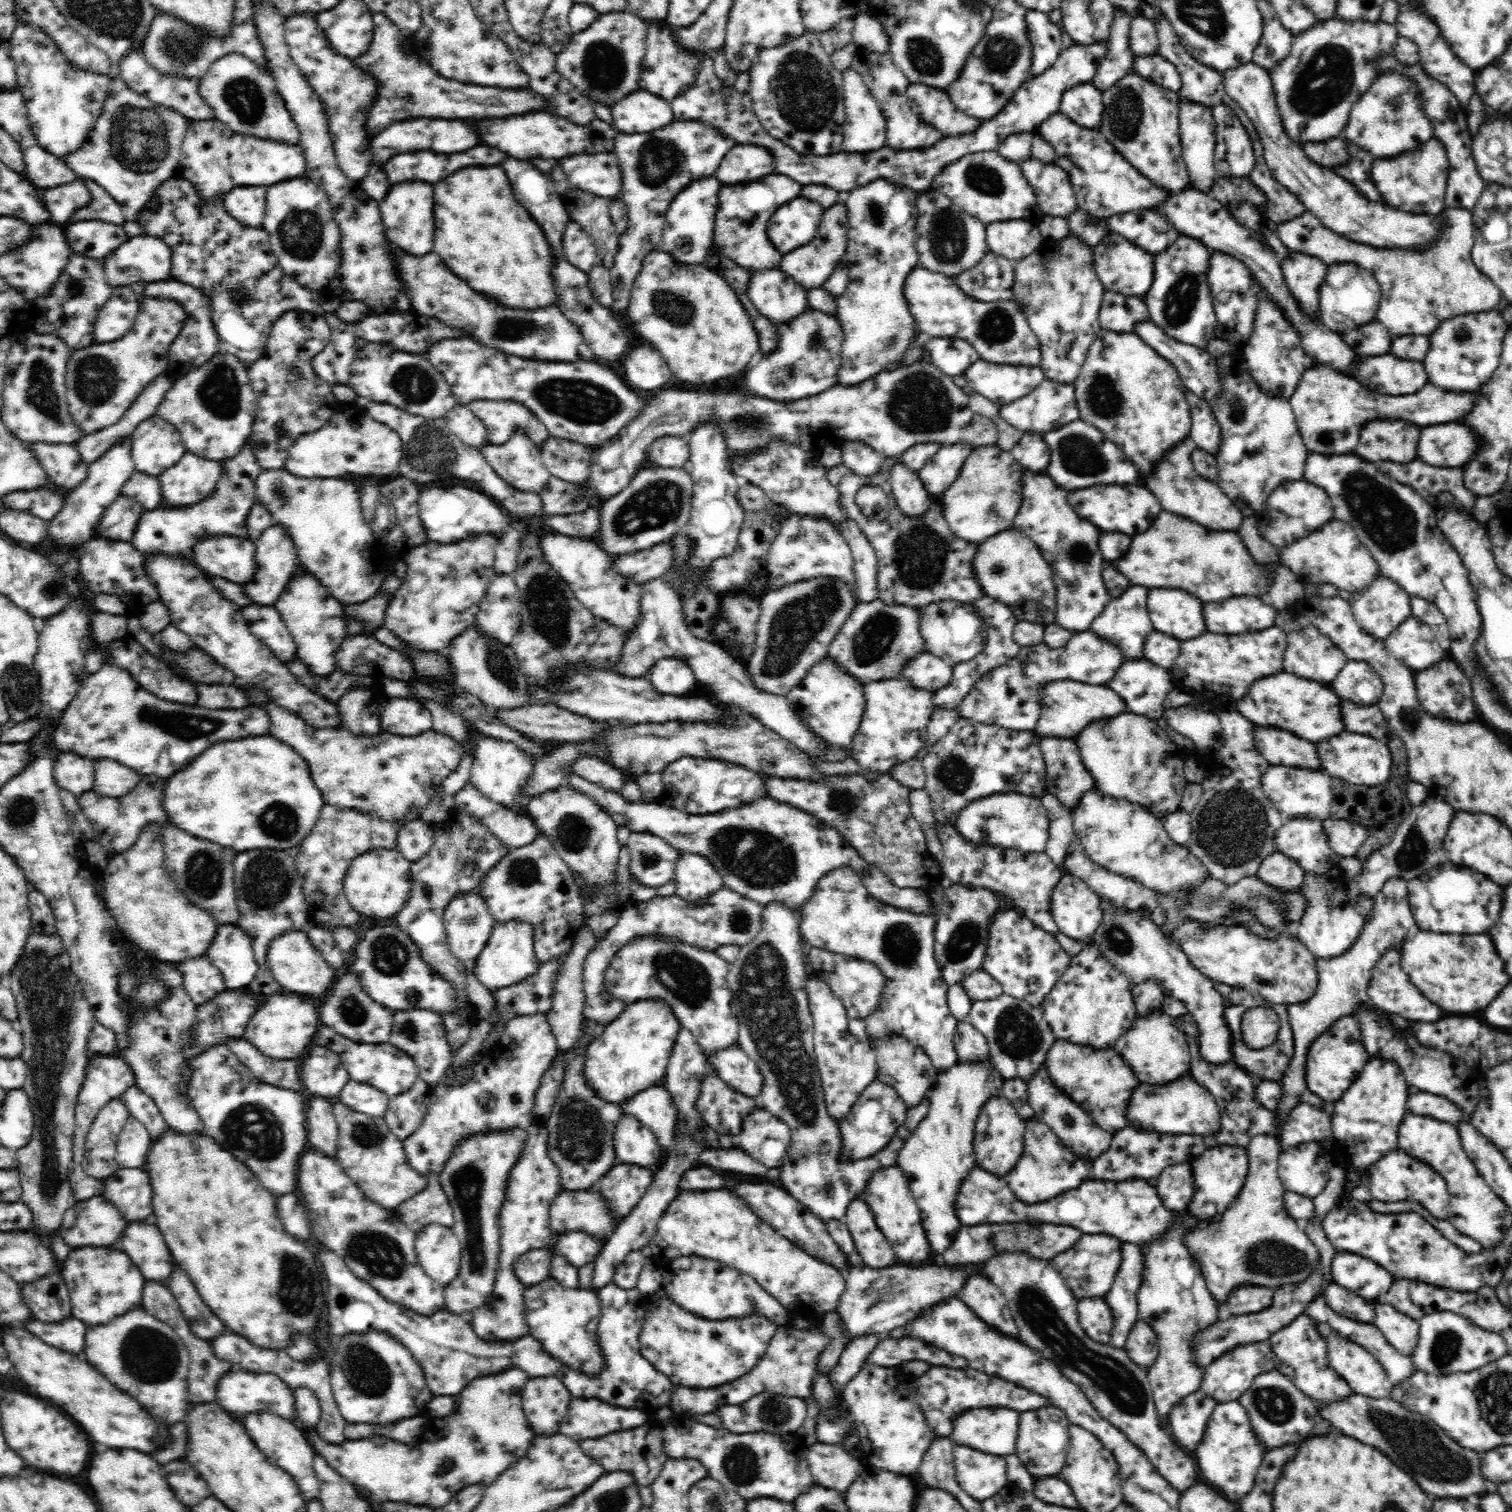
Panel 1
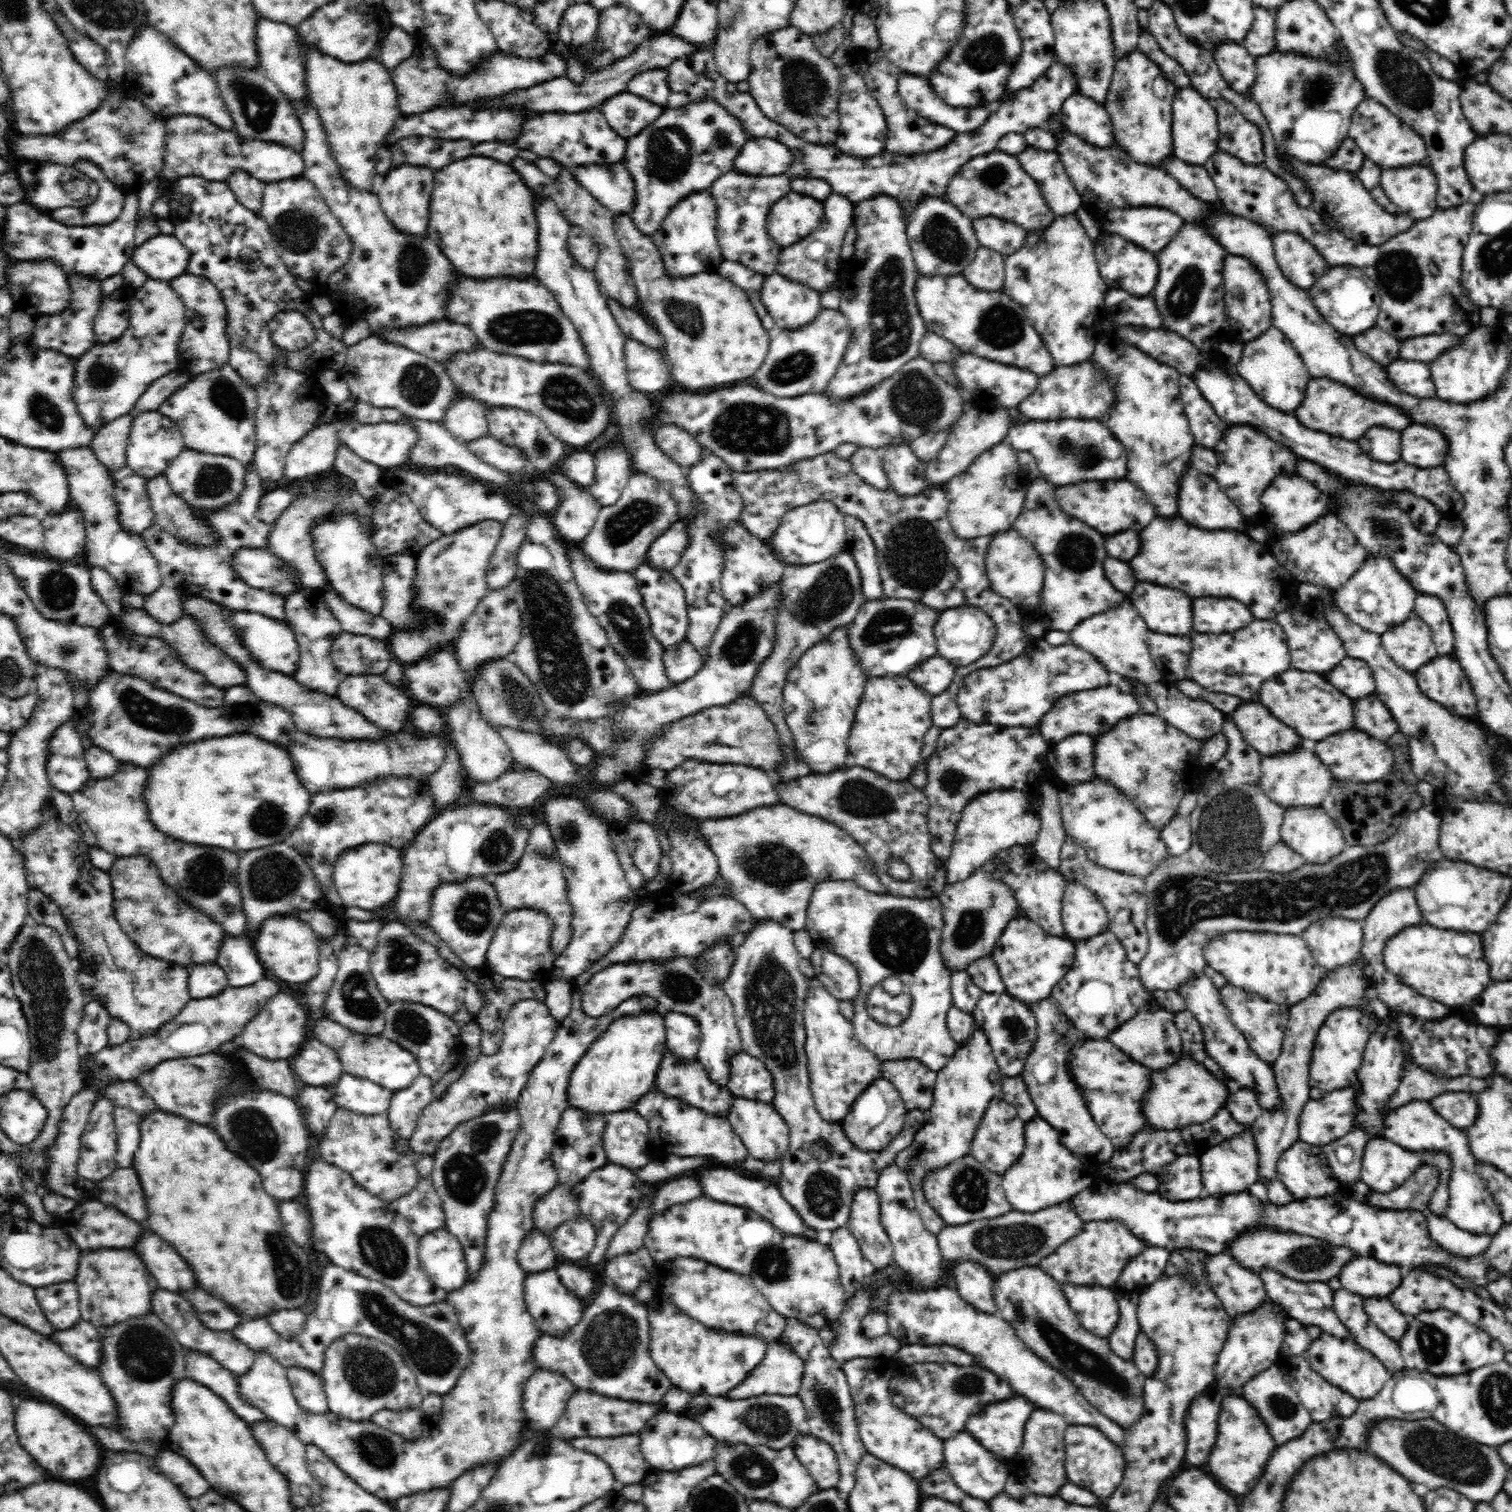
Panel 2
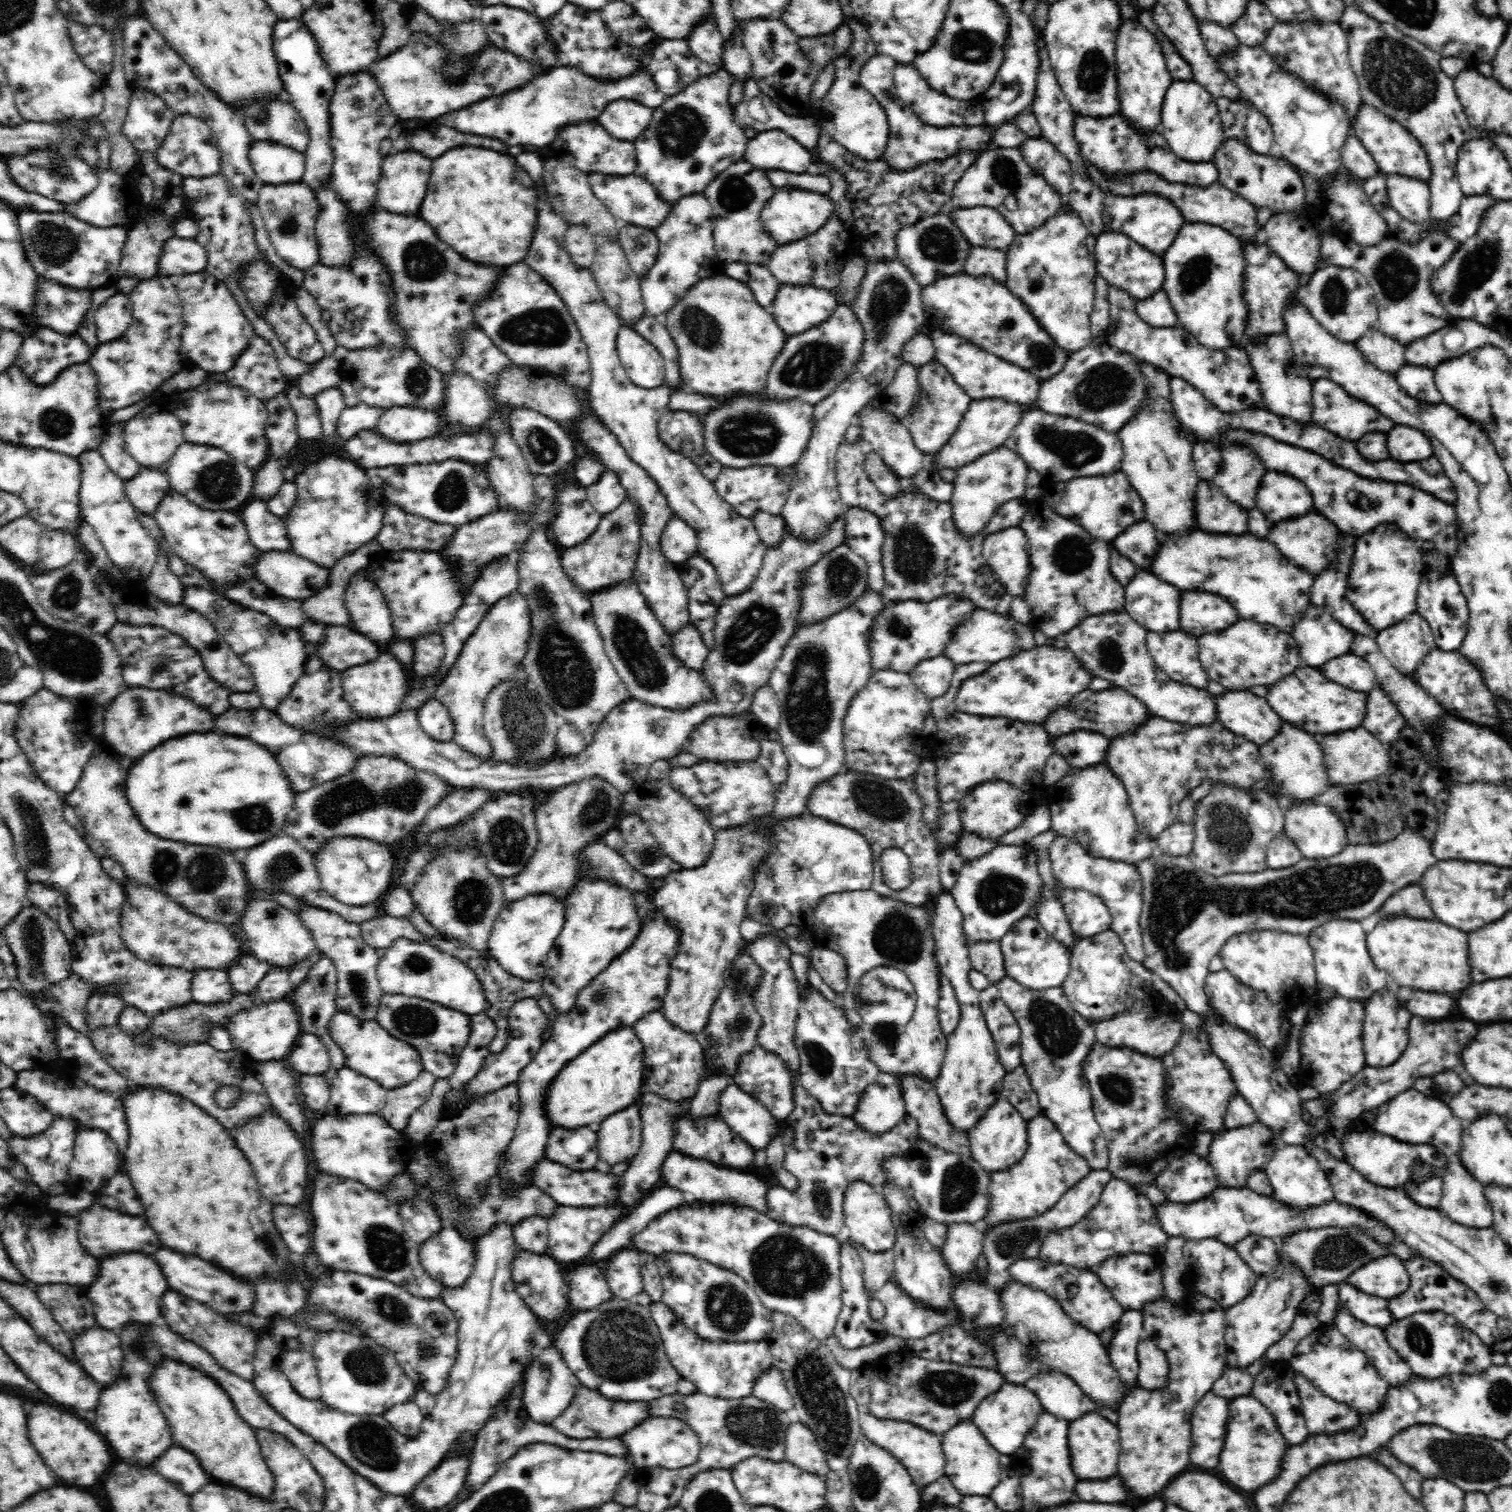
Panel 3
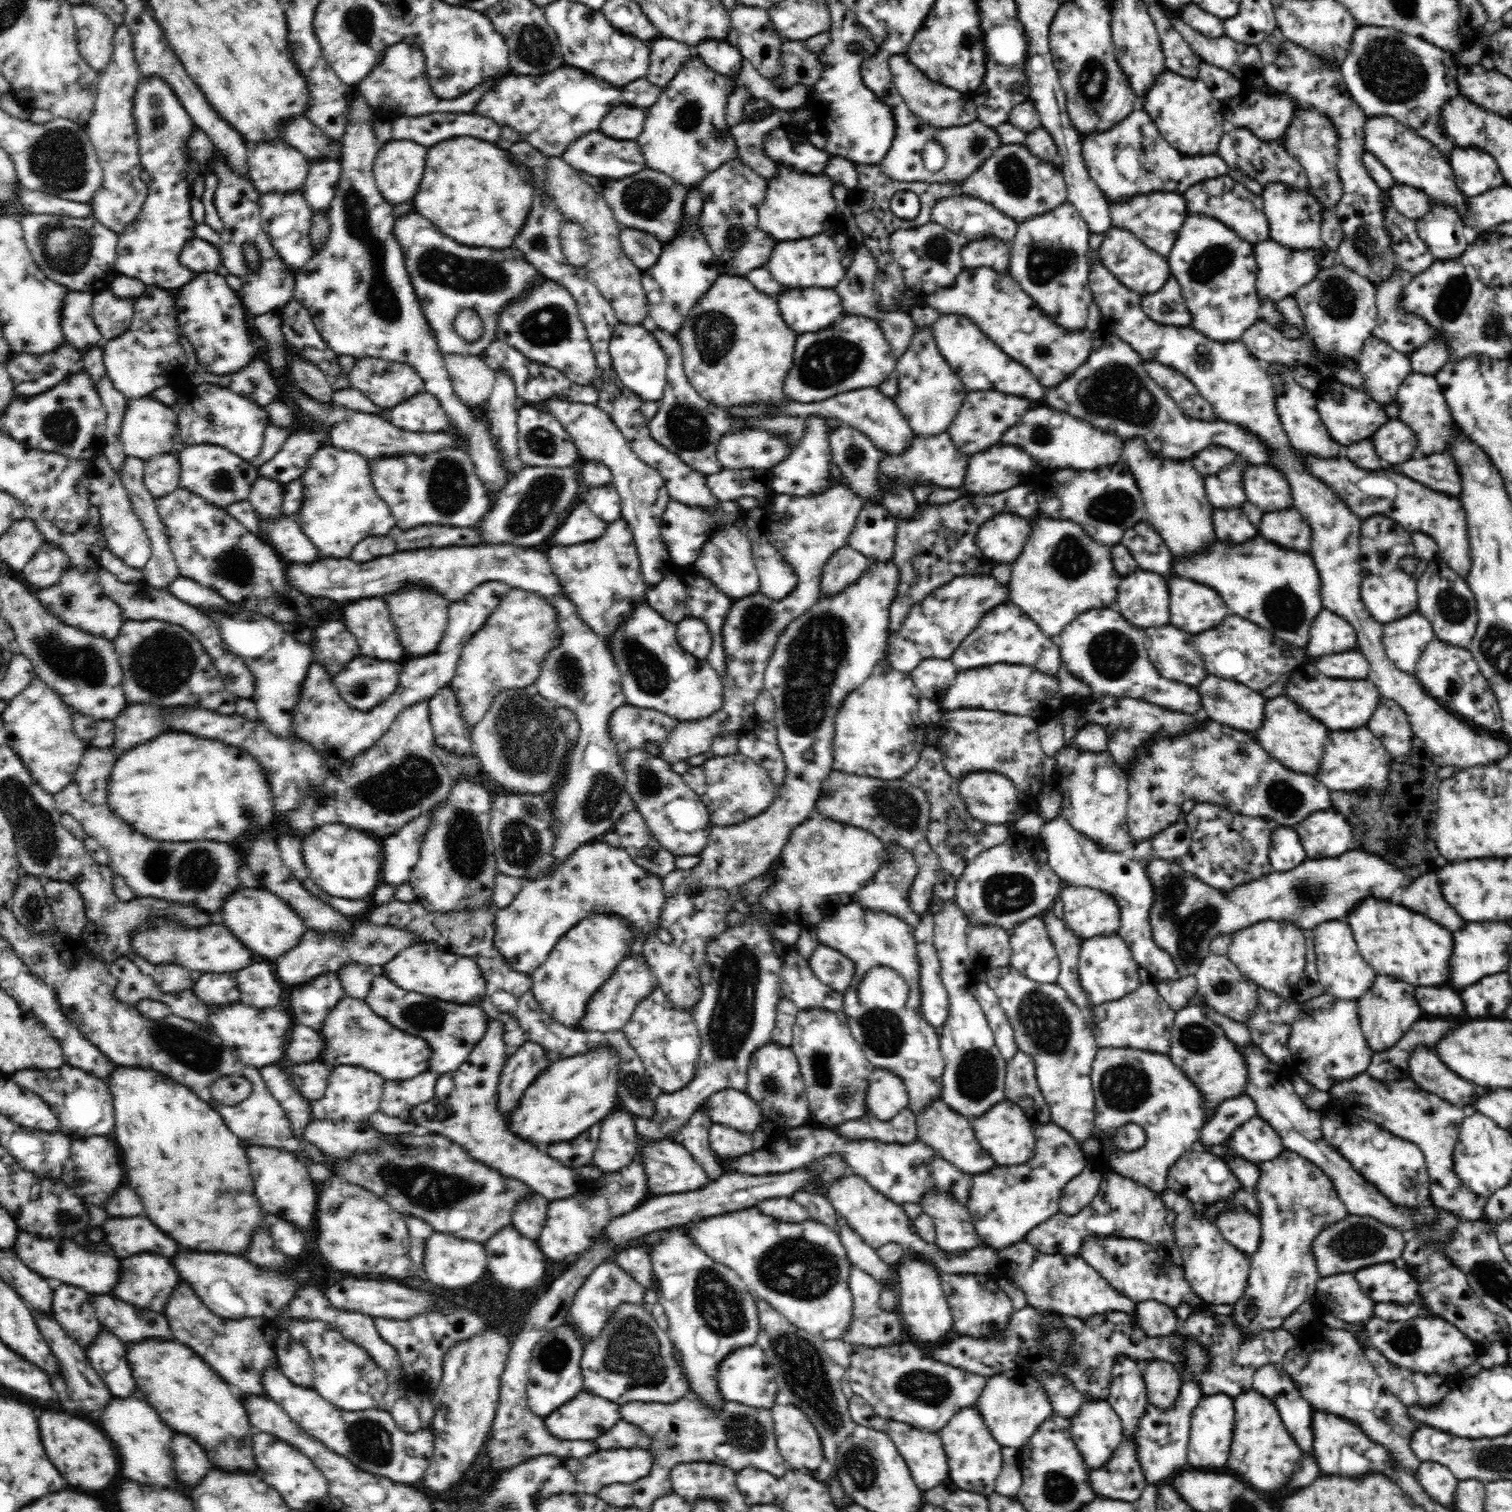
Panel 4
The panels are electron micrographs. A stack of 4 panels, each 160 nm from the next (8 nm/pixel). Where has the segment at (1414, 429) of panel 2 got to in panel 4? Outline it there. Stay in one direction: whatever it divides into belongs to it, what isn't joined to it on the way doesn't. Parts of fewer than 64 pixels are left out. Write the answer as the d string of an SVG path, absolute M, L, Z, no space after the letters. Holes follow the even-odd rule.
M1388 419L1386 424L1372 436L1376 452L1380 458L1392 465L1408 462L1417 457L1418 440L1416 434L1401 419Z

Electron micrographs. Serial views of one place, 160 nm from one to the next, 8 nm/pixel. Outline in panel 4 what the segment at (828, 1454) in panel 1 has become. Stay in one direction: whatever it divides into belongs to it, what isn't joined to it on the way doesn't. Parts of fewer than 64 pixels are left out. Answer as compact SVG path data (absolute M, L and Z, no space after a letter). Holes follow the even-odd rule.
M775 1404L772 1407L776 1423L778 1451L787 1467L816 1472L824 1459L823 1447L815 1426L796 1406Z

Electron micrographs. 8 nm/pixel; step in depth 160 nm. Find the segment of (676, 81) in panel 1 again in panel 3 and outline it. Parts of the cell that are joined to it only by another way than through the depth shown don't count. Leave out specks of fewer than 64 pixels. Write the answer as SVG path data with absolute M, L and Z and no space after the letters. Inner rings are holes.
M565 62L562 66L549 68L547 73L529 80L524 86L505 93L484 102L476 102L458 112L444 114L438 118L438 122L466 134L498 138L510 146L530 144L538 149L547 149L548 144L554 142L560 128L580 120L596 120L608 102L626 98L653 110L667 100L647 70L637 71L615 83L602 83Z

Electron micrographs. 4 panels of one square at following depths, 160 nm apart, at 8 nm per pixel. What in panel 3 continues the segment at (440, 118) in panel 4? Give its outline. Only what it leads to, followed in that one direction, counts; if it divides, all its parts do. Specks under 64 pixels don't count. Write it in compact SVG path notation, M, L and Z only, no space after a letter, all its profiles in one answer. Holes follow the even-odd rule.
M398 120L392 127L390 136L393 152L414 150L426 158L438 158L444 152L460 146L488 148L502 154L508 154L508 146L494 138L482 138L474 134L462 134L454 128L444 128L436 120Z

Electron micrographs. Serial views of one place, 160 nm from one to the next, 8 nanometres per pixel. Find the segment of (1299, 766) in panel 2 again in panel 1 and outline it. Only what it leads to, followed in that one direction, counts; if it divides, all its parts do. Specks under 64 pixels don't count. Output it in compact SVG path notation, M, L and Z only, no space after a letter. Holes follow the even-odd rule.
M1270 765L1261 778L1263 793L1286 820L1312 819L1323 821L1331 816L1334 780L1320 770L1304 770L1282 765Z

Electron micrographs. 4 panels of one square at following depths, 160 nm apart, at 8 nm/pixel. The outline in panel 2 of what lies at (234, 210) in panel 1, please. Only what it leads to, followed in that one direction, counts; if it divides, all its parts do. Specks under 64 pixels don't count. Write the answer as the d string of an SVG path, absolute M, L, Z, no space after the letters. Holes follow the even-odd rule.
M234 171L227 180L236 201L246 209L258 214L261 209L263 190L267 183L254 178L244 171Z

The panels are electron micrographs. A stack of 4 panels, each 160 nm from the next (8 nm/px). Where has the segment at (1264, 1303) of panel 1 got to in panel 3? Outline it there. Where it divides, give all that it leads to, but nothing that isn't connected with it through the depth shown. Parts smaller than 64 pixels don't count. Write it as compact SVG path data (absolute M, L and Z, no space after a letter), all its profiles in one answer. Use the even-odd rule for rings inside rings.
M1207 1238L1199 1241L1186 1241L1183 1251L1186 1270L1188 1270L1186 1276L1192 1297L1198 1299L1212 1298L1226 1309L1246 1298L1252 1292L1259 1277L1252 1270L1252 1267L1243 1261L1235 1248L1218 1242L1218 1239Z

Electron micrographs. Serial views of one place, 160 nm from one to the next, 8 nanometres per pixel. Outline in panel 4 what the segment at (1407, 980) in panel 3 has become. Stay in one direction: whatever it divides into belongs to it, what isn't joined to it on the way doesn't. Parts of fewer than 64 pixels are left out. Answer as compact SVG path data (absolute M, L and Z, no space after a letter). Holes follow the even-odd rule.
M1367 898L1361 902L1361 905L1356 907L1345 920L1352 928L1360 955L1364 957L1364 961L1375 970L1377 975L1394 977L1399 982L1406 982L1414 988L1442 986L1448 982L1450 970L1452 970L1452 954L1454 954L1456 938L1454 932L1448 930L1447 927L1404 907L1404 905L1378 901L1374 898Z

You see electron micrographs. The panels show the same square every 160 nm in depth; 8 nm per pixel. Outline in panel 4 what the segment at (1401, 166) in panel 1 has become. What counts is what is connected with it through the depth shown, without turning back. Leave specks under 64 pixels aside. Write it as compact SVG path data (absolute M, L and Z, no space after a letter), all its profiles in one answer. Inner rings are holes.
M1396 182L1389 188L1389 197L1400 214L1414 220L1422 218L1432 204L1431 198L1422 190Z

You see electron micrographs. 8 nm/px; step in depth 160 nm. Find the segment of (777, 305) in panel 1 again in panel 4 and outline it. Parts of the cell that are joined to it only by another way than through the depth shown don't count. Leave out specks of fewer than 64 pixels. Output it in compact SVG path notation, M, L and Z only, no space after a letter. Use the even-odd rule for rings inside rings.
M786 289L778 296L778 306L784 322L798 334L824 330L845 315L835 289Z

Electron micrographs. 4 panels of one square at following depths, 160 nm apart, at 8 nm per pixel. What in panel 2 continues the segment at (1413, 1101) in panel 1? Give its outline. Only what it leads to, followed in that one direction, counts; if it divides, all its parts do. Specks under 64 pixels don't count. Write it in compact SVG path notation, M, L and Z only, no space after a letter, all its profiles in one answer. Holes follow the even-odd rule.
M1444 1092L1429 1102L1436 1113L1456 1128L1466 1130L1475 1121L1477 1098L1473 1092Z

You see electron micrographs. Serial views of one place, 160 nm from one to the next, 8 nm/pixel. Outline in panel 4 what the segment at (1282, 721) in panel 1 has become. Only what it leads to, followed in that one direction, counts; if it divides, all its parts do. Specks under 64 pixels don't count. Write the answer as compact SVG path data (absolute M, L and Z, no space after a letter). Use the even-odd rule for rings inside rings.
M1300 668L1288 676L1282 694L1298 703L1300 709L1314 716L1330 730L1354 730L1362 728L1370 721L1379 699L1382 697L1370 680L1340 680L1328 678L1325 674L1308 676L1310 669Z

